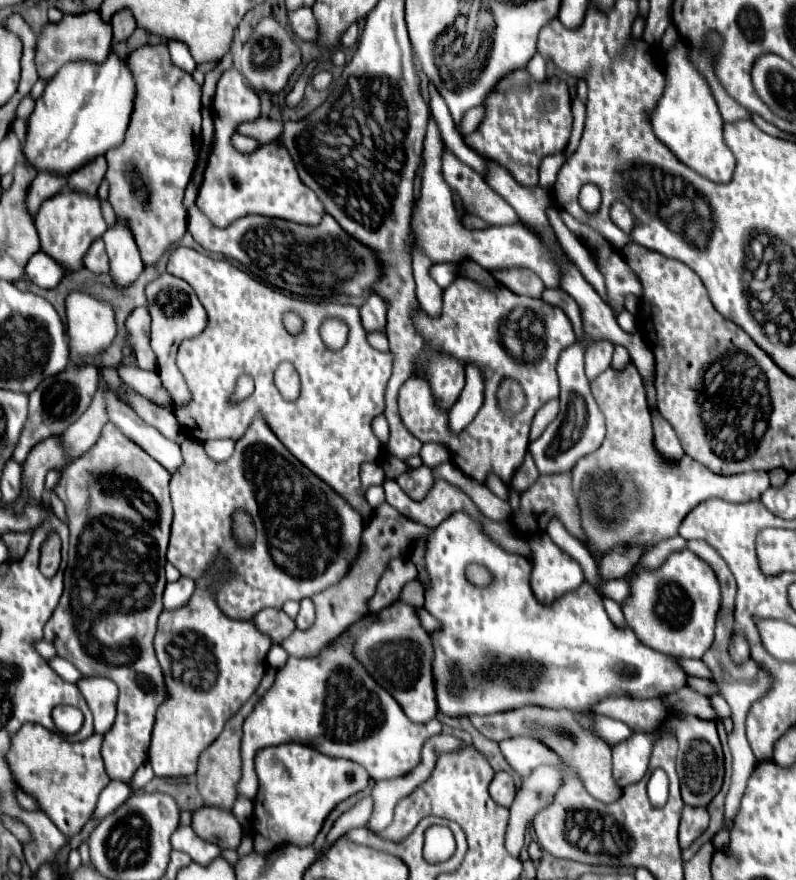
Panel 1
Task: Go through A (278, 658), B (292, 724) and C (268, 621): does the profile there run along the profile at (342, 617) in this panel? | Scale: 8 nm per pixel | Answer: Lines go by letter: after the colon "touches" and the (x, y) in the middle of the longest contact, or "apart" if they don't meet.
A: touches (284, 649)
B: touches (319, 649)
C: touches (288, 635)

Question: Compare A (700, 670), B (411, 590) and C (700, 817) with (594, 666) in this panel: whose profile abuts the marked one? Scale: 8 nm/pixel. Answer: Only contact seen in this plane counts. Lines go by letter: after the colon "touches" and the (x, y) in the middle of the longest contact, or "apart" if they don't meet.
A: touches (682, 666)
B: touches (424, 597)
C: apart

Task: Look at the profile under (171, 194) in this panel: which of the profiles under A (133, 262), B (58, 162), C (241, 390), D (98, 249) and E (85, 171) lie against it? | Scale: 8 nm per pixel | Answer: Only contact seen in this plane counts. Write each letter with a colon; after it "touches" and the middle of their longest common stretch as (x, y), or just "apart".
A: touches (133, 240)
B: touches (131, 111)
C: apart
D: apart
E: touches (106, 166)

